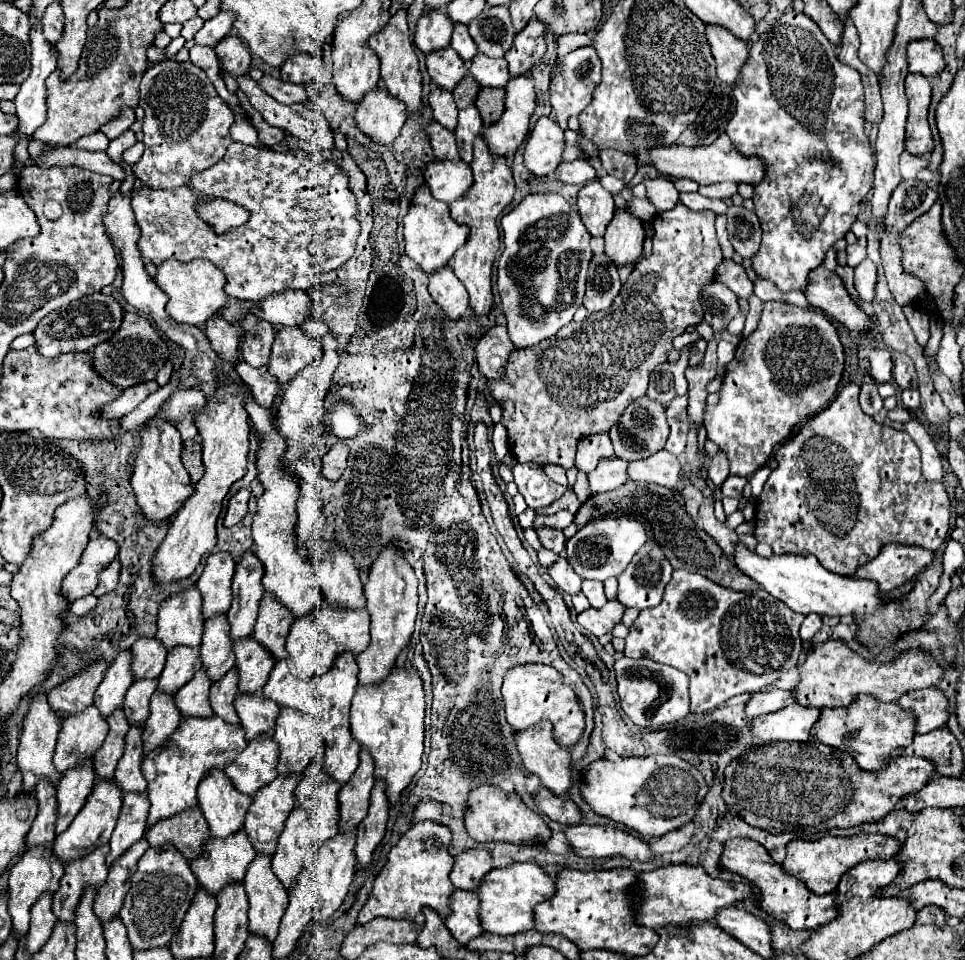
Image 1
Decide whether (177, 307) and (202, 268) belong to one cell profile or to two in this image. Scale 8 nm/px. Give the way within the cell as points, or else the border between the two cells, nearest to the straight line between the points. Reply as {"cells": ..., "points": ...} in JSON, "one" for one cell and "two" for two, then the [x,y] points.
{"cells":"one","points":[[188,286]]}

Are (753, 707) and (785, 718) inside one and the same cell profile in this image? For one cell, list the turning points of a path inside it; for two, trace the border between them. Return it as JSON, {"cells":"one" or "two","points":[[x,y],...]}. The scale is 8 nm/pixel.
{"cells":"two","points":[[750,719],[753,719],[754,717],[759,717],[760,715],[772,714],[776,711],[780,711],[780,709],[783,709],[788,705],[797,704]]}

